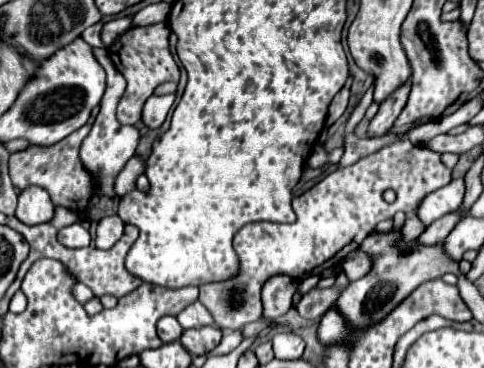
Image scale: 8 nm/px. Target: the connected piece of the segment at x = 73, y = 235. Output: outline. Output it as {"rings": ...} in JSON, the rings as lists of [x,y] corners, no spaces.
{"rings":[[[72,224],[58,232],[58,240],[66,248],[86,248],[90,244],[90,232],[82,224]]]}

